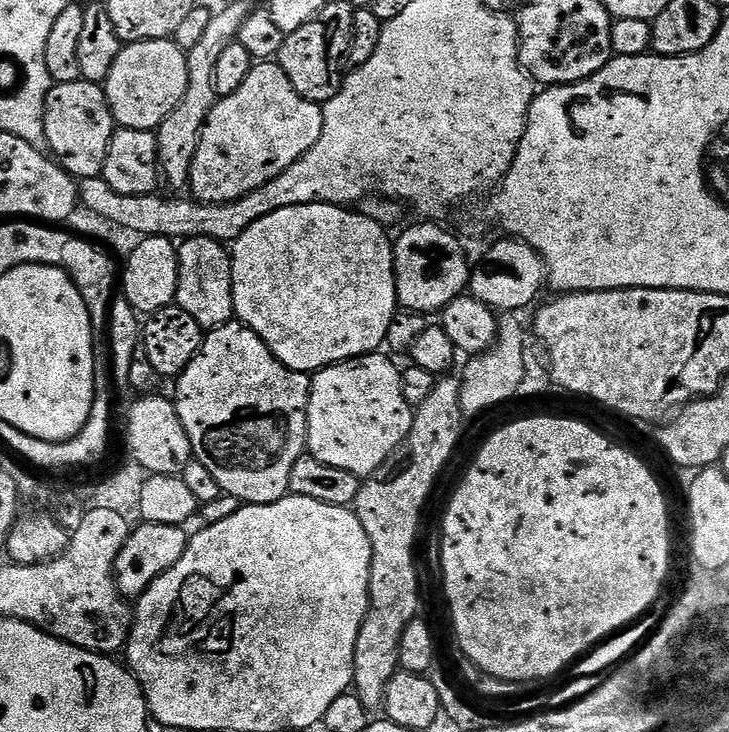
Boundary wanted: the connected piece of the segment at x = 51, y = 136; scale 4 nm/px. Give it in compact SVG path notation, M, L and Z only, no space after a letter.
M83 78L74 82L52 85L44 103L44 139L51 155L58 161L60 167L66 169L77 181L94 178L103 173L113 131L112 111L108 105L108 96L101 85L92 84Z

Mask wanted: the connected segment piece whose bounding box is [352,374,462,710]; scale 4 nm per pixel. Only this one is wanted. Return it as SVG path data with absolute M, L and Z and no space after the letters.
M448 374L437 379L434 390L426 402L415 409L410 426L410 434L404 443L399 444L390 454L390 458L382 467L367 477L360 485L356 496L354 511L362 522L372 547L372 573L370 574L370 590L368 591L368 613L362 622L362 630L358 634L358 642L354 646L354 674L352 682L356 697L370 710L376 710L384 703L386 686L390 686L390 678L394 678L400 668L400 639L411 620L417 619L420 608L420 580L416 577L416 560L412 551L416 548L416 531L420 528L420 511L440 476L440 471L448 464L456 443L460 440L460 381L455 375Z

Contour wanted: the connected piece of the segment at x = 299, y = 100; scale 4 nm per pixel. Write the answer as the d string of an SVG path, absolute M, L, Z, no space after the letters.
M276 62L253 63L250 74L246 74L246 82L234 90L234 94L221 96L216 101L214 110L206 118L203 130L200 131L198 150L192 163L190 181L191 195L201 204L229 204L241 200L246 194L266 186L278 174L282 174L298 158L302 158L322 138L324 125L324 109L312 100L302 98L298 90L286 78L286 74Z

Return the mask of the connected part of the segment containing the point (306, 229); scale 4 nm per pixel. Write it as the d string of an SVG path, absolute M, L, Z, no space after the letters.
M299 204L286 206L282 210L274 210L266 214L266 218L258 218L231 245L232 257L232 293L234 294L235 319L245 324L277 358L290 370L315 374L331 364L341 364L344 360L353 360L355 356L364 356L367 352L375 352L387 341L390 322L398 310L396 303L396 271L394 270L393 237L387 236L385 225L363 216L359 210L339 204Z

